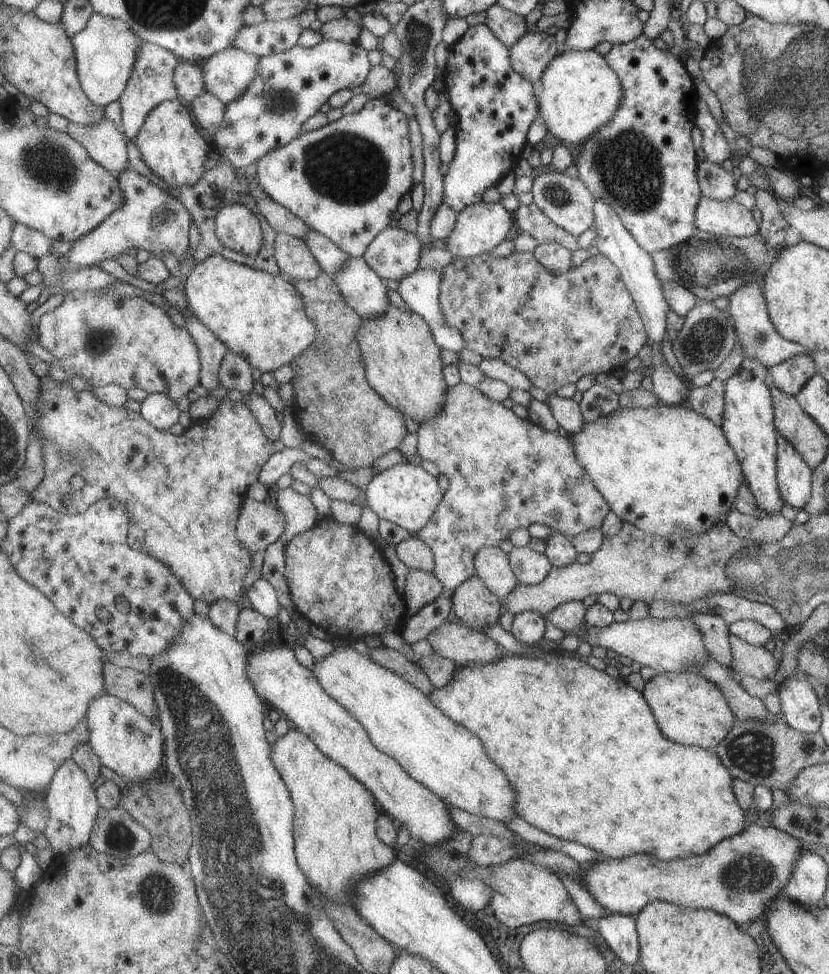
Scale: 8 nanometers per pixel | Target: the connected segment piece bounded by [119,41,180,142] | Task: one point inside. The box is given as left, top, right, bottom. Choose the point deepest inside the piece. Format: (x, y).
(153, 81)

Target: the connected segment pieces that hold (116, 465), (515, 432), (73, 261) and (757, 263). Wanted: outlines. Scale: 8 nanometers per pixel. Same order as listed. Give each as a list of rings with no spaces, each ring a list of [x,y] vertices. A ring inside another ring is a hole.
[[[49,375],[41,378],[42,380],[42,404],[41,408],[35,410],[31,415],[33,422],[33,433],[44,437],[45,469],[46,476],[43,483],[31,494],[33,501],[46,503],[57,512],[63,515],[77,515],[88,512],[88,509],[99,500],[104,499],[122,499],[127,508],[130,509],[131,533],[130,544],[135,551],[147,552],[158,560],[165,562],[182,581],[185,589],[195,598],[203,600],[207,604],[213,605],[219,600],[226,599],[241,604],[245,603],[247,595],[245,576],[254,568],[254,556],[244,547],[238,538],[238,521],[247,500],[247,494],[252,483],[260,481],[260,473],[263,466],[269,462],[271,456],[278,451],[275,447],[275,439],[266,436],[259,420],[255,417],[253,410],[248,406],[245,399],[239,402],[233,402],[227,398],[219,400],[217,410],[212,416],[203,421],[193,422],[189,428],[180,436],[173,436],[171,432],[161,431],[151,425],[140,412],[131,412],[123,407],[113,407],[102,402],[95,396],[93,389],[88,387],[81,392],[77,392],[70,382],[58,384],[52,380]]]
[[[460,383],[458,386],[451,387],[447,392],[447,404],[443,411],[432,420],[421,423],[417,432],[418,436],[418,455],[425,461],[432,461],[440,470],[440,473],[445,475],[449,481],[449,488],[444,494],[442,504],[439,504],[438,510],[431,518],[431,521],[420,532],[415,535],[423,540],[432,550],[436,557],[436,568],[434,574],[442,581],[444,589],[455,593],[456,589],[461,584],[466,583],[467,580],[474,578],[477,575],[476,557],[477,554],[486,547],[498,547],[503,540],[509,539],[511,532],[517,529],[529,529],[534,523],[542,523],[543,525],[553,528],[555,531],[566,535],[569,538],[577,536],[580,532],[587,531],[590,528],[601,528],[603,520],[610,512],[605,498],[598,489],[595,488],[594,482],[590,480],[587,475],[587,470],[583,464],[578,460],[574,444],[563,438],[557,431],[549,432],[543,426],[534,424],[528,418],[519,418],[513,410],[509,410],[505,404],[501,404],[492,400],[489,396],[480,392],[477,387],[468,383]]]
[[[130,168],[126,172],[117,175],[120,188],[126,198],[126,204],[116,211],[106,222],[103,222],[94,232],[83,239],[73,243],[73,249],[69,255],[60,258],[63,267],[67,269],[81,269],[97,266],[99,262],[107,259],[116,259],[122,253],[127,253],[129,248],[137,248],[139,251],[163,257],[173,254],[179,261],[191,260],[194,265],[199,264],[190,258],[192,243],[190,231],[192,215],[186,205],[161,190],[155,182],[137,170]]]
[[[696,231],[682,244],[668,250],[651,254],[655,275],[658,280],[672,281],[691,292],[699,300],[711,301],[720,296],[729,296],[745,284],[762,286],[770,265],[786,246],[784,242],[768,249],[763,237],[715,237],[713,234]]]

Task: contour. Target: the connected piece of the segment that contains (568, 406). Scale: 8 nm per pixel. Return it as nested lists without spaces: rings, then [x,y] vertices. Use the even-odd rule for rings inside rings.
[[[548,395],[547,405],[558,424],[568,433],[577,435],[583,432],[586,421],[580,404],[575,400]]]

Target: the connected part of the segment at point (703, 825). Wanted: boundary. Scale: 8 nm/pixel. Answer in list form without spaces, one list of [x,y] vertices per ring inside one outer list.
[[[558,649],[544,652],[543,655],[518,656],[508,654],[498,662],[490,664],[473,664],[463,667],[456,673],[455,679],[445,688],[435,688],[430,695],[431,701],[445,712],[454,722],[465,726],[477,734],[486,747],[491,759],[507,774],[518,793],[517,813],[529,825],[558,837],[564,841],[574,841],[589,847],[607,859],[621,859],[642,853],[659,861],[683,859],[689,855],[701,855],[708,852],[715,844],[725,838],[742,832],[748,820],[745,812],[739,807],[732,790],[733,778],[727,768],[721,764],[715,752],[697,746],[679,746],[663,737],[650,706],[641,693],[627,686],[625,679],[611,680],[604,671],[593,669],[585,660],[562,654]]]

